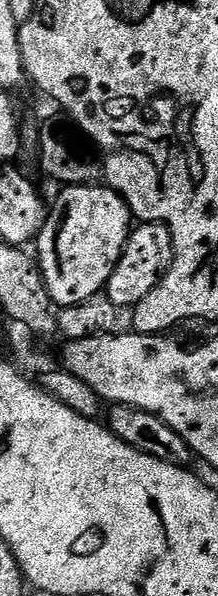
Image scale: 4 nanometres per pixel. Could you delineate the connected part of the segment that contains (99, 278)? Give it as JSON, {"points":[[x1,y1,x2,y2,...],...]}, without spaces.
{"points":[[107,185,65,186,59,192,34,242,44,283,57,307,82,304,107,287,134,226,128,205]]}

